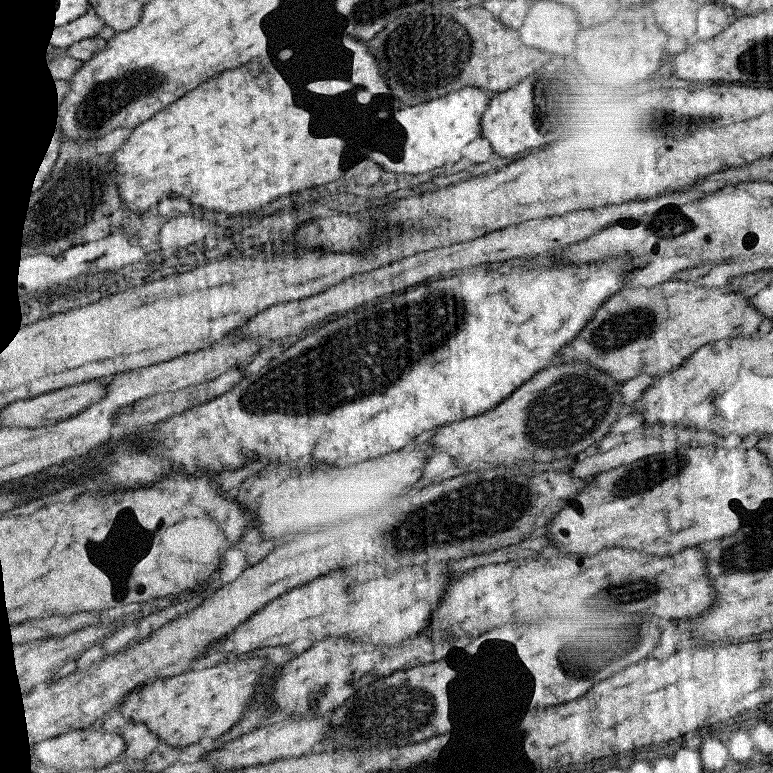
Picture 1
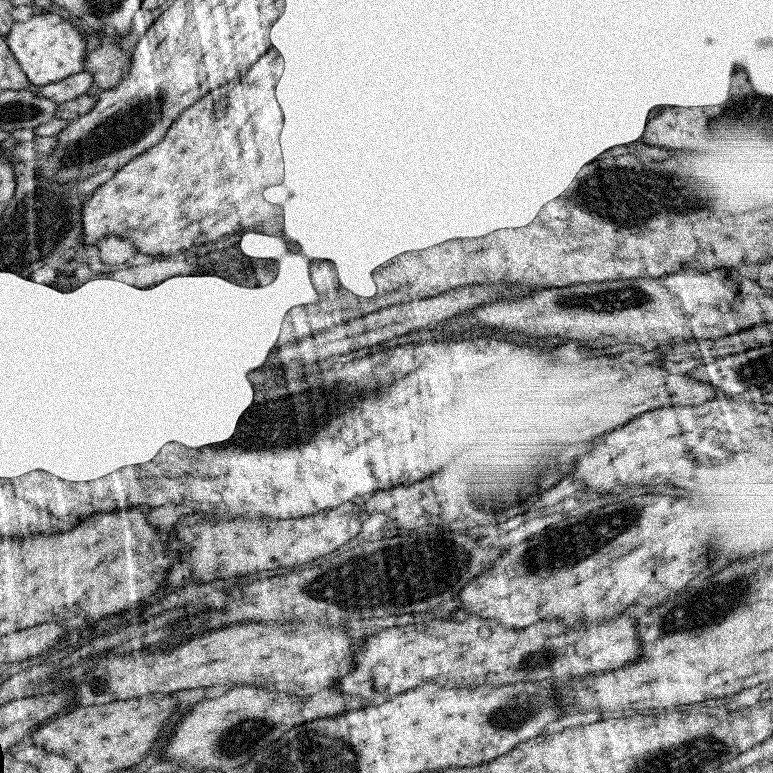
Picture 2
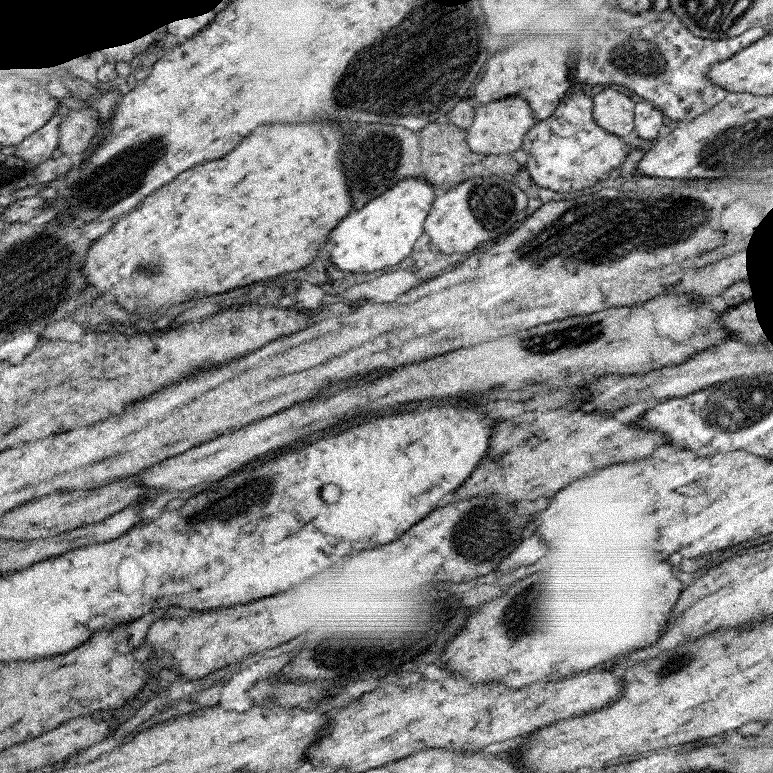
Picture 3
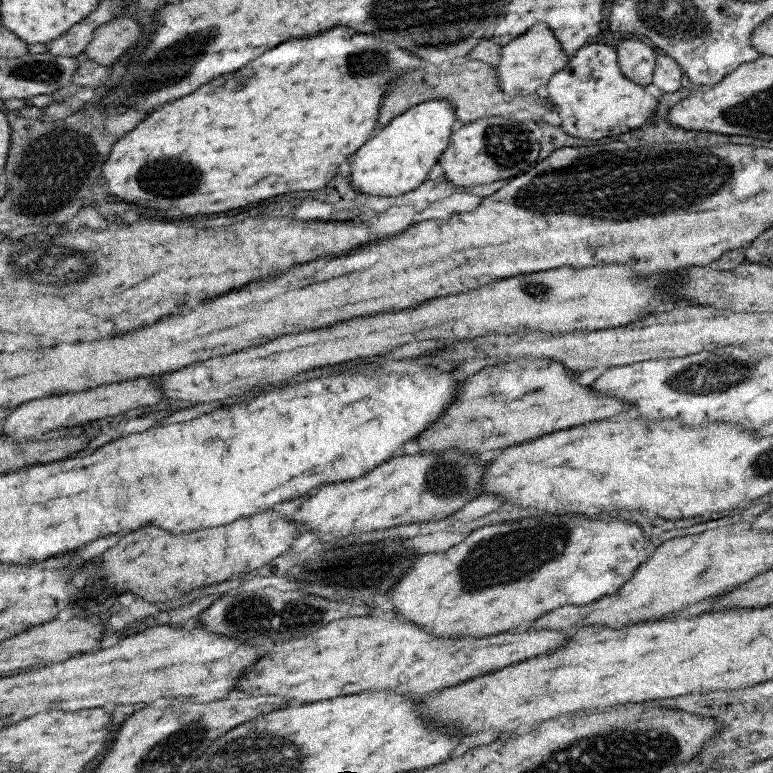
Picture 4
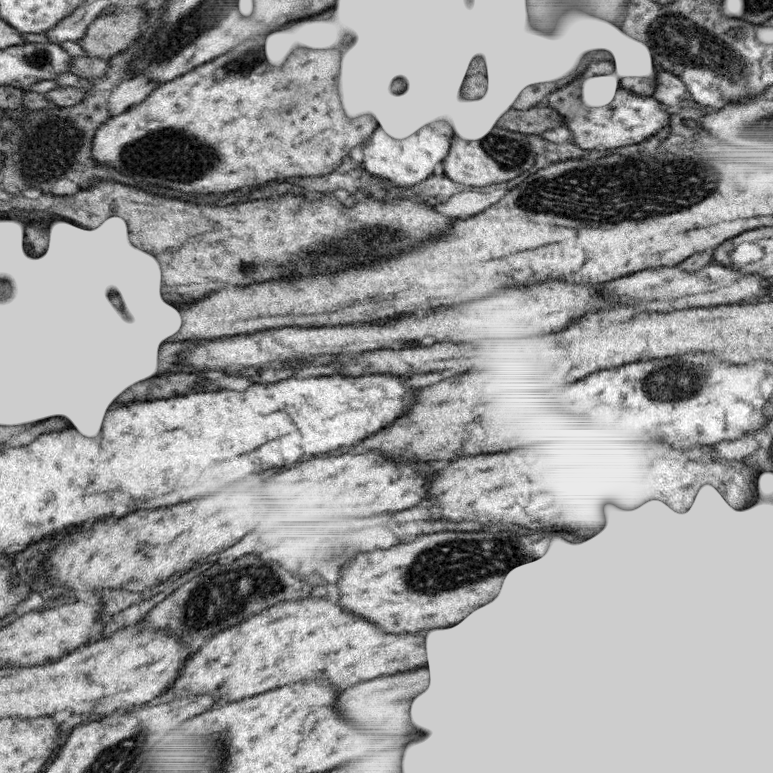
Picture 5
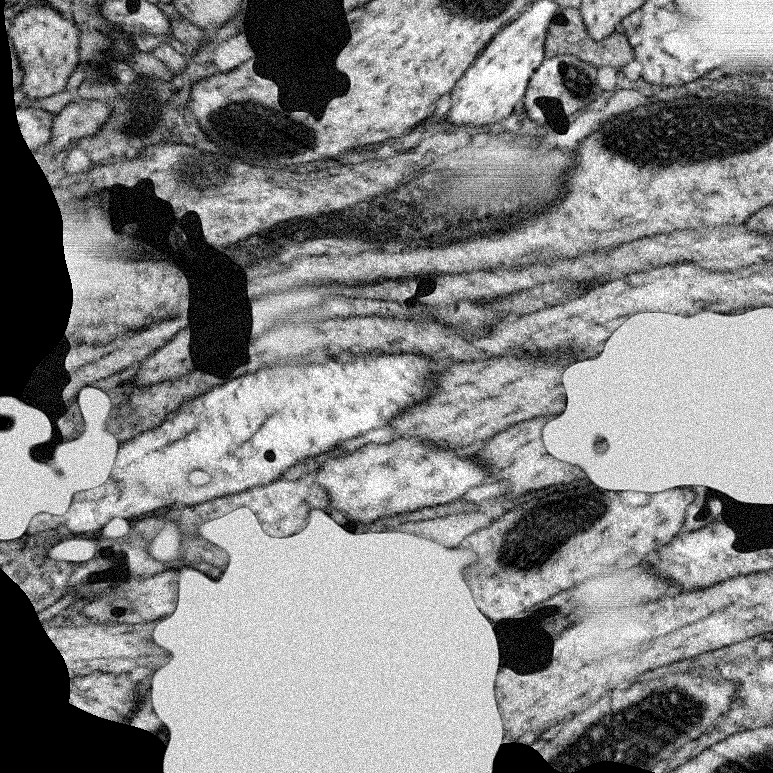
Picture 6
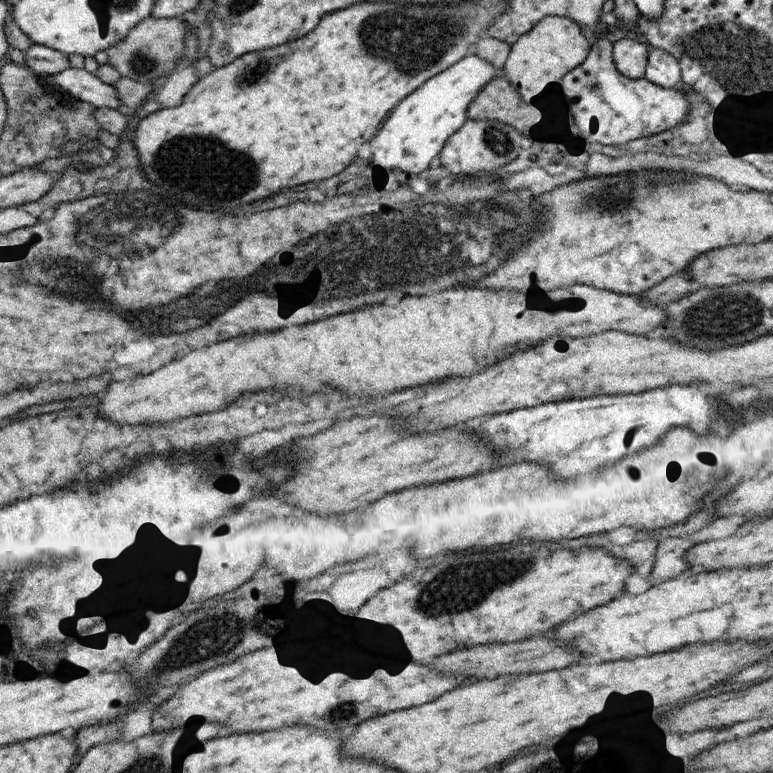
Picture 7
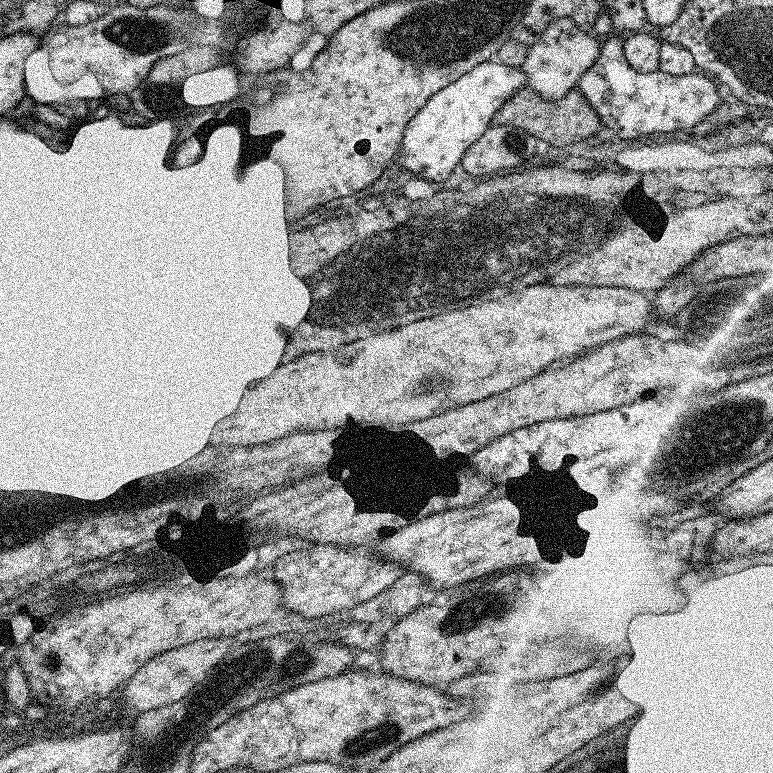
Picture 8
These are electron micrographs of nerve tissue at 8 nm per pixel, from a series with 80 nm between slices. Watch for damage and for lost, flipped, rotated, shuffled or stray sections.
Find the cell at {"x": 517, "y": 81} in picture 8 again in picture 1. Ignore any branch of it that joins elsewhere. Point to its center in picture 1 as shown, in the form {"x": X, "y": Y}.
{"x": 415, "y": 139}

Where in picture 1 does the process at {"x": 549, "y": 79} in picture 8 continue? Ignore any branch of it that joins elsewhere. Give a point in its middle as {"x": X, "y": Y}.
{"x": 548, "y": 26}

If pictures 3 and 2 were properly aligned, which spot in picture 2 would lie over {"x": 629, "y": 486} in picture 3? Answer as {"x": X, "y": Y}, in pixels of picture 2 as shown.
{"x": 650, "y": 437}

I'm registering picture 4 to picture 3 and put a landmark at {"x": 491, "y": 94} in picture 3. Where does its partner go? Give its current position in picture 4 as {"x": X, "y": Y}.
{"x": 513, "y": 34}

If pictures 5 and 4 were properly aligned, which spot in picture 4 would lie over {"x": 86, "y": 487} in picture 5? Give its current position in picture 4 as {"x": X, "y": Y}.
{"x": 100, "y": 515}

